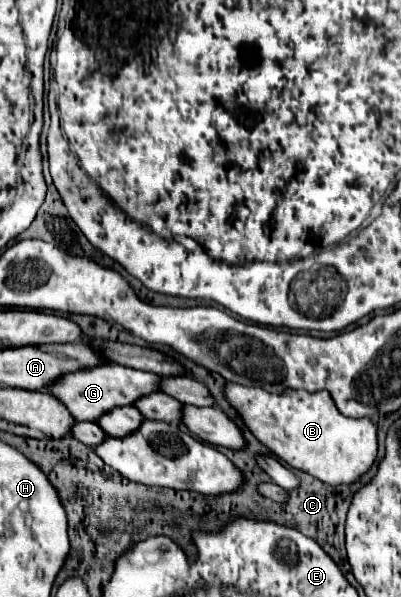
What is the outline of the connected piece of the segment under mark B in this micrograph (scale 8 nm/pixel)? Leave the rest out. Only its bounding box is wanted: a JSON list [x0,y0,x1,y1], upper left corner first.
[225,384,377,484]

